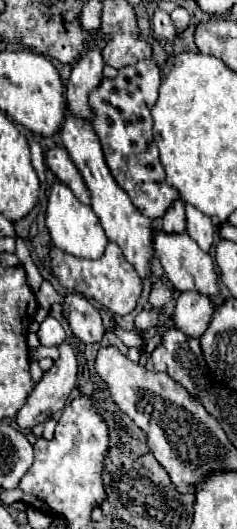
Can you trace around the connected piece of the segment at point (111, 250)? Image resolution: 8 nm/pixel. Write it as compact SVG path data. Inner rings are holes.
M108 242L104 256L98 258L98 260L80 260L80 258L74 258L70 254L64 254L56 246L50 246L50 254L48 256L50 256L50 266L52 266L54 276L58 278L58 282L66 290L72 290L72 292L96 298L110 312L120 314L120 316L130 314L134 310L136 300L138 300L138 296L142 292L142 280L136 274L134 266L124 258L124 254L118 248L118 244Z

